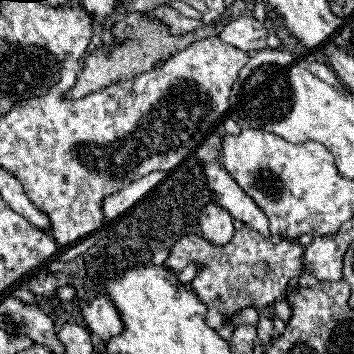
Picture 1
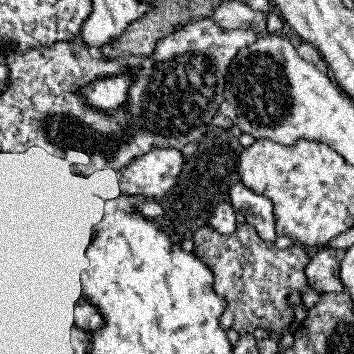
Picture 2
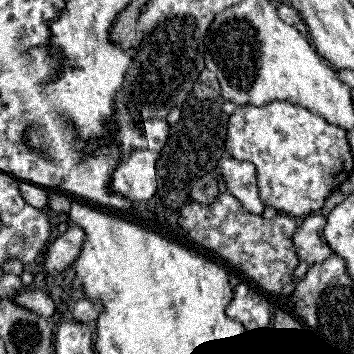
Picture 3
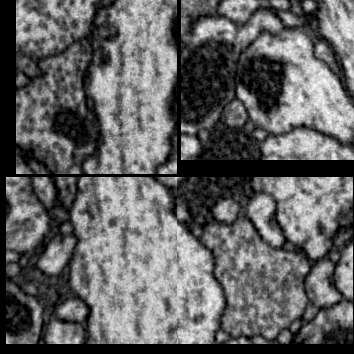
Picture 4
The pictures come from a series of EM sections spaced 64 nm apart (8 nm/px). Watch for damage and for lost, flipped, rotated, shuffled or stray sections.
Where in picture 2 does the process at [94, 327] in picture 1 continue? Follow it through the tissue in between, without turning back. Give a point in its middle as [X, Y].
[84, 316]

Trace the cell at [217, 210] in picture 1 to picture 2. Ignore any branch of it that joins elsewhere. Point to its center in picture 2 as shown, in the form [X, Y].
[223, 219]

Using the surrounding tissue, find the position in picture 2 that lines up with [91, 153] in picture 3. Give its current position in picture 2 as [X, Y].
[110, 151]

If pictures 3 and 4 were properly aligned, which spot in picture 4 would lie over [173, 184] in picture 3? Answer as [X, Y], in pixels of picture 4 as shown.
[193, 204]

